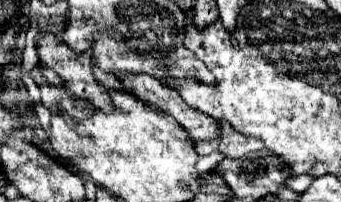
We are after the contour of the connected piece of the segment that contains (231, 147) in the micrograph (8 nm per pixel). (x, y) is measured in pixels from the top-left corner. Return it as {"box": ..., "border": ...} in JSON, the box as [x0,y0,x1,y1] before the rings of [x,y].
{"box":[195,122,262,158],"border":[[[218,122],[218,128],[220,128],[220,134],[216,136],[216,140],[196,142],[195,149],[198,155],[209,155],[210,152],[216,150],[216,152],[220,152],[224,156],[230,156],[230,158],[242,158],[248,152],[254,152],[254,150],[262,148],[260,140],[246,138],[246,136],[238,134],[228,122]]]}

